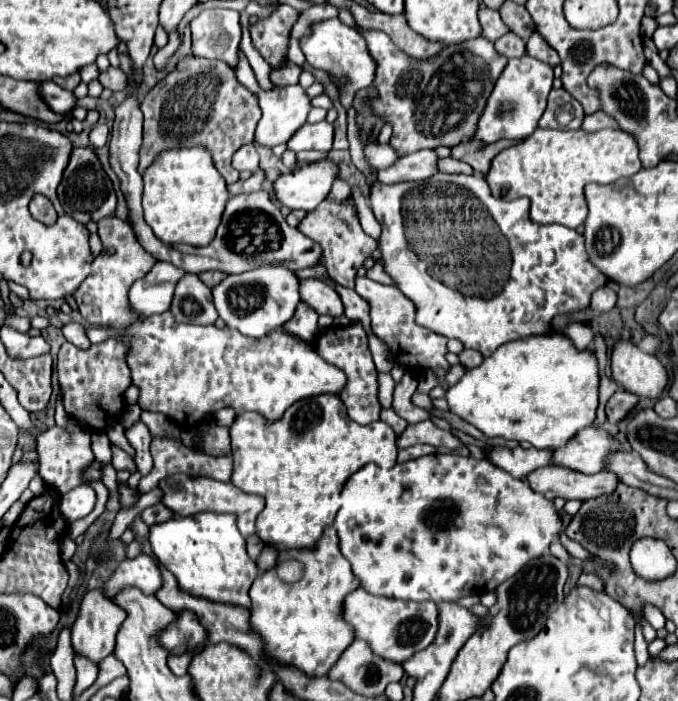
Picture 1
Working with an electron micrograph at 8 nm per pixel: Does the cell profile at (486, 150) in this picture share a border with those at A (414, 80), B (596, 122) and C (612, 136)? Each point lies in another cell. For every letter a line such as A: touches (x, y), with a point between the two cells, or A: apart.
A: touches (460, 141)
B: apart
C: touches (496, 155)

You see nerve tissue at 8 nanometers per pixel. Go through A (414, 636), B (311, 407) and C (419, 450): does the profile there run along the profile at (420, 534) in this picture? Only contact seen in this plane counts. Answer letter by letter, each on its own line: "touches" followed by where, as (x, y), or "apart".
A: touches (397, 598)
B: touches (338, 509)
C: touches (417, 457)

